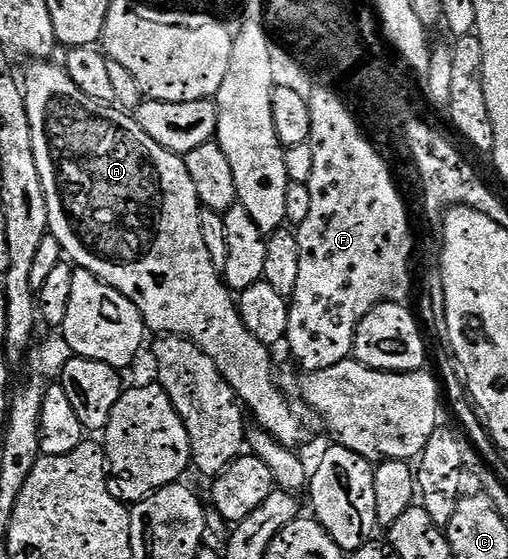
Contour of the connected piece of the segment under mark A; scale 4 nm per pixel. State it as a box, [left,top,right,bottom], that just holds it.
[24,64,302,447]

